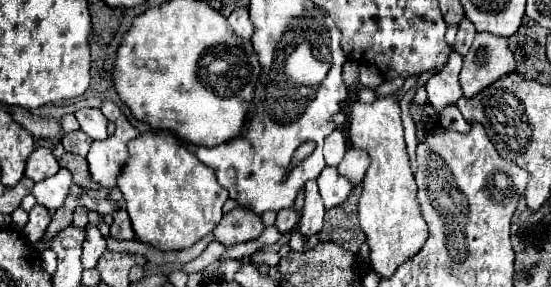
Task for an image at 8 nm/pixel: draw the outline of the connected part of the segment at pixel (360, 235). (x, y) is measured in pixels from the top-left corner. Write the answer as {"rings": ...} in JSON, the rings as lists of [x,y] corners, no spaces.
{"rings":[[[356,186],[342,206],[326,210],[324,226],[318,234],[318,238],[322,242],[330,240],[334,244],[340,244],[346,250],[352,250],[352,252],[360,250],[362,242],[366,240],[364,232],[360,228],[360,222],[358,222],[358,212],[356,212],[360,192],[362,192],[362,188]]]}

